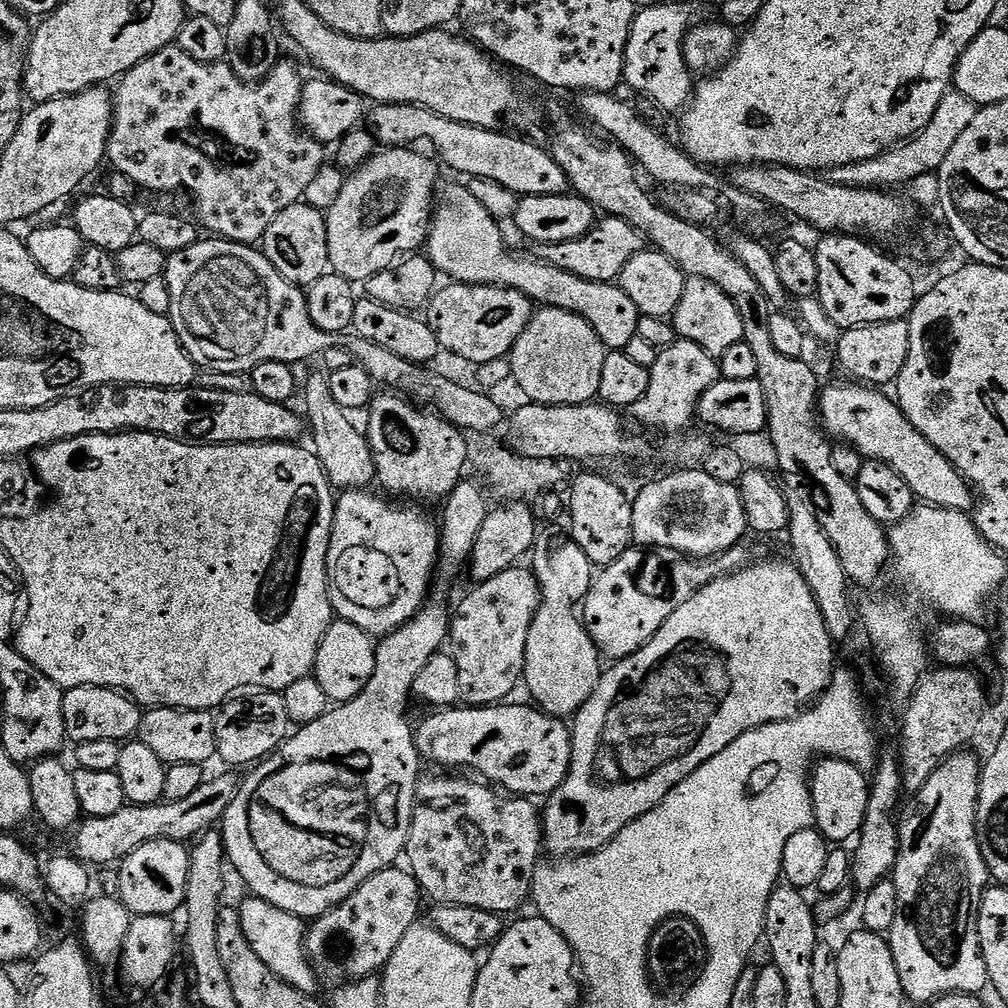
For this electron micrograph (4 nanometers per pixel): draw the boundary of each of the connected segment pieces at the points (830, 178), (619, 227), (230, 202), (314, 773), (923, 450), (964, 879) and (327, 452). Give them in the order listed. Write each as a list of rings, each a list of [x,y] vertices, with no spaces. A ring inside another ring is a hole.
[[[949,90],[942,98],[942,102],[938,102],[938,110],[934,110],[934,118],[930,118],[930,122],[917,136],[874,158],[866,158],[850,166],[829,168],[826,179],[829,184],[847,188],[896,190],[899,189],[896,188],[899,184],[912,184],[923,176],[931,177],[942,166],[942,162],[946,162],[946,154],[950,154],[950,149],[954,147],[954,142],[958,142],[966,126],[974,122],[977,111],[978,106],[973,100],[968,100],[966,94],[962,94],[959,90]]]
[[[604,216],[597,219],[595,226],[582,238],[574,242],[558,242],[545,244],[539,249],[539,259],[558,266],[558,270],[566,270],[570,274],[578,274],[578,278],[586,278],[590,282],[611,284],[619,281],[622,270],[634,254],[638,254],[645,247],[646,241],[630,222],[617,216]]]
[[[178,46],[171,48],[163,48],[158,50],[158,54],[154,54],[150,58],[146,58],[142,62],[138,62],[138,66],[134,66],[124,76],[120,77],[114,88],[114,107],[112,109],[112,133],[108,139],[107,163],[113,164],[115,171],[124,175],[128,179],[132,179],[140,190],[148,192],[189,192],[196,199],[196,216],[199,227],[205,233],[213,232],[216,236],[221,236],[221,241],[231,242],[232,244],[246,244],[256,246],[263,241],[266,230],[270,226],[270,222],[274,222],[274,218],[278,218],[278,214],[282,214],[282,210],[286,210],[290,206],[301,203],[306,194],[306,186],[310,186],[314,174],[318,174],[318,170],[326,162],[325,145],[319,144],[313,136],[308,135],[303,128],[300,127],[298,119],[300,114],[300,99],[302,98],[302,90],[306,83],[305,77],[300,77],[300,72],[294,65],[288,61],[288,58],[281,59],[279,64],[274,66],[274,70],[270,70],[270,74],[265,80],[253,86],[247,84],[242,78],[238,78],[238,74],[234,74],[234,70],[227,62],[219,64],[203,64],[202,62],[194,62],[194,58],[190,58],[190,54],[186,54]]]
[[[434,600],[425,603],[420,613],[412,620],[407,620],[401,628],[396,628],[377,643],[374,678],[370,678],[366,690],[362,690],[362,694],[358,694],[358,698],[347,700],[344,704],[333,707],[322,718],[297,727],[268,759],[260,761],[249,771],[252,773],[245,780],[239,781],[234,802],[230,802],[222,821],[224,854],[231,871],[233,868],[244,879],[245,886],[252,891],[249,893],[255,899],[270,902],[270,906],[278,906],[278,910],[286,910],[286,914],[294,914],[305,922],[311,922],[317,916],[326,914],[332,908],[337,908],[346,898],[350,898],[354,894],[354,890],[358,890],[362,886],[362,882],[366,882],[366,878],[393,867],[399,861],[396,859],[399,856],[401,859],[402,853],[407,849],[408,835],[412,825],[412,807],[416,801],[416,781],[422,776],[422,771],[420,772],[422,757],[416,748],[413,725],[411,723],[408,725],[408,720],[404,715],[408,712],[408,700],[410,701],[412,696],[414,678],[418,678],[422,666],[426,666],[426,662],[430,662],[430,658],[434,658],[434,654],[441,651],[450,640],[449,609],[444,609],[442,601]]]
[[[847,383],[825,387],[821,391],[818,416],[823,431],[833,441],[851,444],[861,456],[890,466],[890,470],[910,486],[913,497],[921,505],[971,513],[978,503],[971,484],[961,472],[954,470],[938,449],[918,434],[918,430],[914,430],[895,399],[891,395],[883,396],[880,393],[883,391],[875,387]]]
[[[961,750],[956,755],[944,760],[934,774],[930,775],[929,781],[922,786],[920,792],[917,792],[911,801],[912,809],[908,812],[908,817],[899,821],[900,830],[900,853],[896,859],[896,864],[892,868],[890,879],[894,882],[894,886],[898,886],[898,918],[894,918],[894,926],[888,933],[886,939],[890,950],[894,954],[894,966],[898,966],[898,978],[902,982],[902,990],[905,997],[909,1001],[912,1000],[916,1004],[931,1005],[933,1000],[937,1000],[939,996],[946,994],[954,994],[955,992],[974,992],[980,994],[984,988],[989,987],[988,971],[986,970],[986,962],[984,955],[980,949],[980,939],[978,938],[978,922],[976,915],[980,913],[980,903],[984,897],[984,892],[990,887],[990,877],[988,867],[982,858],[982,850],[978,842],[978,834],[976,833],[976,807],[978,806],[978,794],[980,793],[980,769],[981,761],[975,760],[971,756],[971,751]]]
[[[317,370],[308,381],[302,384],[302,400],[307,427],[312,432],[316,457],[322,462],[328,481],[336,490],[364,490],[368,483],[376,480],[376,467],[368,437],[352,425],[353,417],[344,411],[330,394],[330,382],[323,371]]]

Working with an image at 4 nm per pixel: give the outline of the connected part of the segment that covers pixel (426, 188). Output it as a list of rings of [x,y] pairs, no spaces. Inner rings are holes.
[[[384,148],[345,179],[338,202],[334,202],[332,209],[326,213],[328,263],[335,275],[353,282],[366,282],[374,274],[393,267],[401,257],[407,258],[425,247],[434,197],[438,191],[436,168],[437,161],[429,156],[411,152],[408,148]]]

